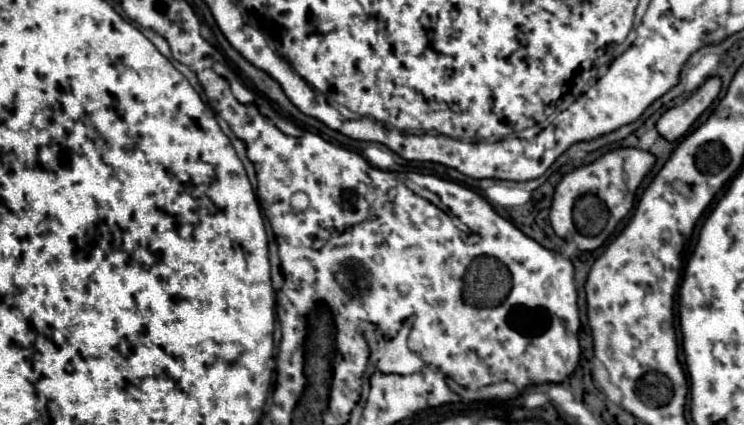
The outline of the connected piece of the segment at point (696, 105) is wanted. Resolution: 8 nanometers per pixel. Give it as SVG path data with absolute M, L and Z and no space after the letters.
M709 78L697 92L693 92L683 104L669 108L659 120L657 120L657 130L661 136L667 140L677 140L681 138L689 126L701 116L703 110L711 106L711 102L719 96L721 90L721 80L719 78Z

